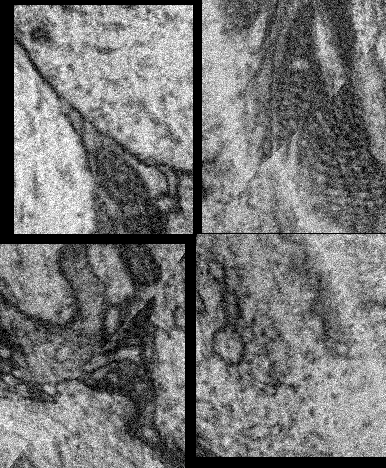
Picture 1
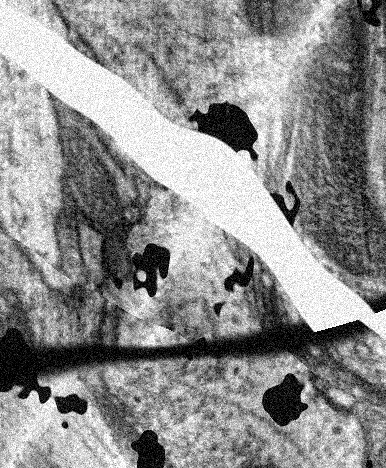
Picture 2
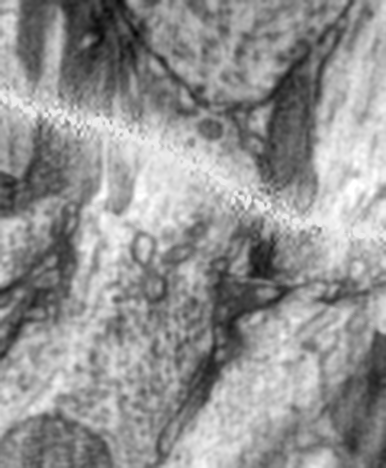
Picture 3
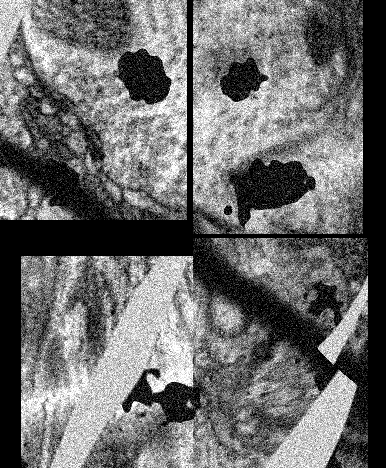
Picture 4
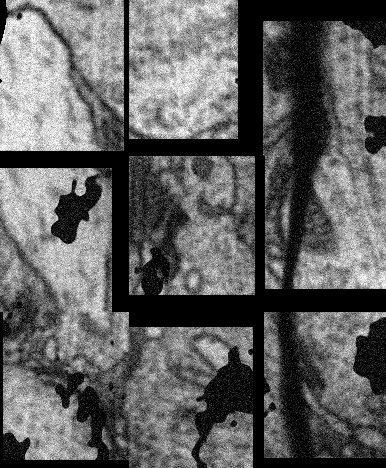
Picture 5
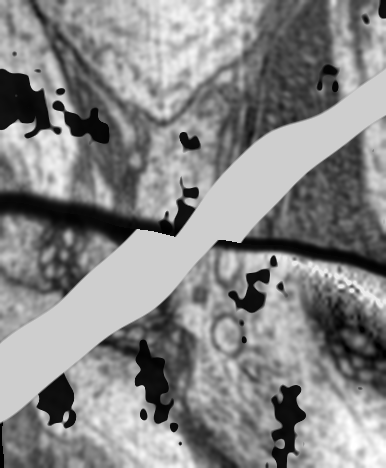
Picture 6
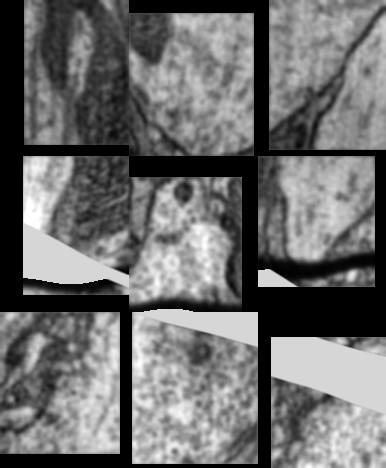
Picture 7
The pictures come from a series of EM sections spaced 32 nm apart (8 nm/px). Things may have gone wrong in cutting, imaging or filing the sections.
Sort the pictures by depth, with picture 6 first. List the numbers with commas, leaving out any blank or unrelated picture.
6, 2, 1, 3, 7, 5, 4

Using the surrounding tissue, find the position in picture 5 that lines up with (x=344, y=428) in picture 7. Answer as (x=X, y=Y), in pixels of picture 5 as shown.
(x=58, y=417)

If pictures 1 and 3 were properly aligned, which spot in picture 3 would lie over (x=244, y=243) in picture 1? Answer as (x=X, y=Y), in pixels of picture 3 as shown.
(x=162, y=207)

